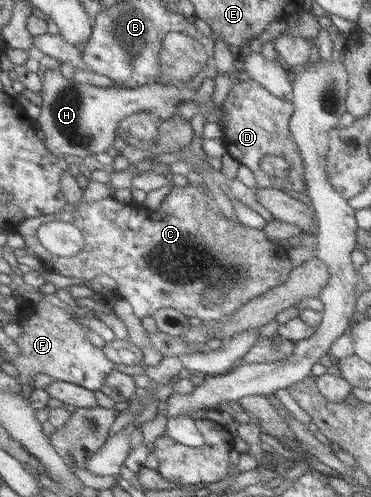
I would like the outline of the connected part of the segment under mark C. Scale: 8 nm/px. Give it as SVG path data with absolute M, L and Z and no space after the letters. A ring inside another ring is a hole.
M65 169L59 178L59 191L63 195L65 205L76 205L49 215L50 221L67 222L75 226L83 235L83 248L69 258L57 258L44 250L36 240L37 228L44 219L36 217L23 220L16 233L23 237L25 248L33 252L45 270L67 278L89 281L97 276L108 276L115 281L115 296L125 299L132 308L137 319L151 317L157 309L174 308L185 317L193 317L205 323L219 322L221 318L231 315L248 300L263 294L266 290L281 284L288 278L292 266L286 256L286 250L277 243L270 242L262 230L247 228L242 224L234 224L224 216L216 216L208 208L208 198L201 187L193 187L188 182L185 187L173 186L167 190L163 201L155 211L149 211L137 204L121 205L113 197L101 198L95 202L79 202L83 191ZM217 287L224 292L222 300L211 304L202 298L204 288Z

